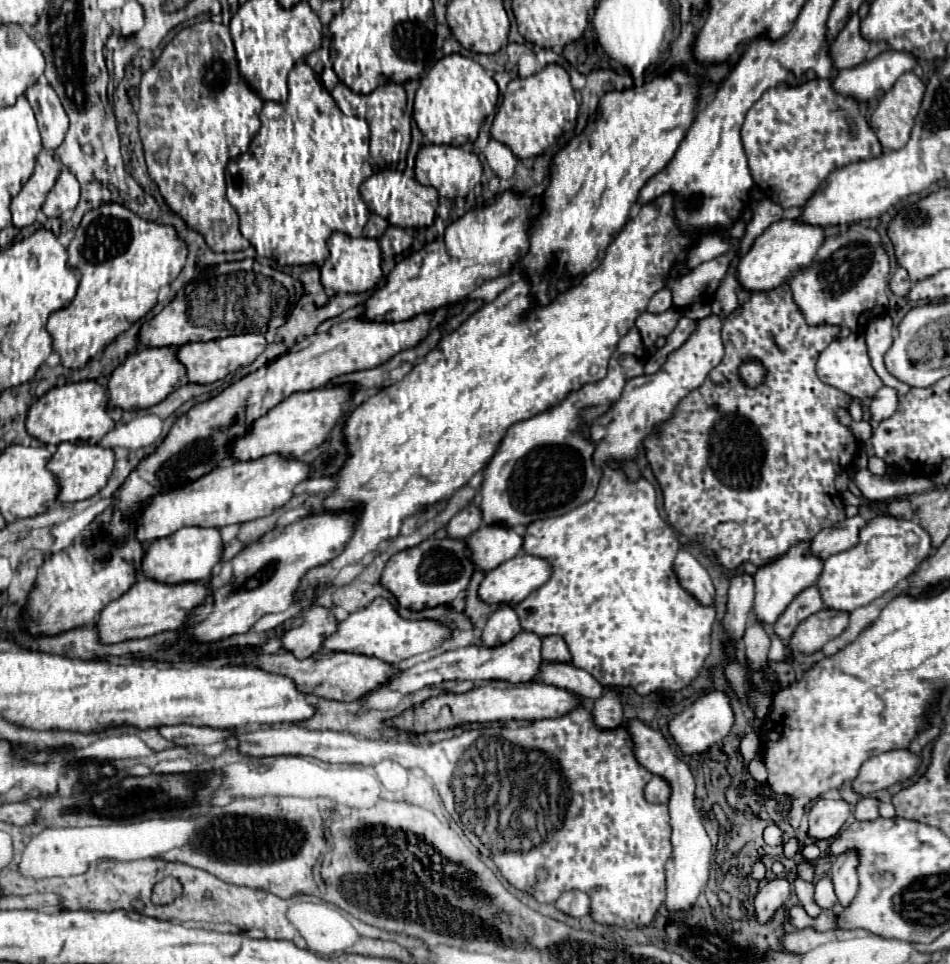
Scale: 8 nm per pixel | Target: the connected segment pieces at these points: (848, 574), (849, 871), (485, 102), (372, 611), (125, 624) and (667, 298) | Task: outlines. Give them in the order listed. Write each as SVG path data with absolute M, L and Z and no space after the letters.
M879 515L861 529L859 543L853 549L825 559L823 573L817 581L821 599L835 611L851 613L857 607L865 607L883 593L891 591L903 577L911 575L915 567L931 555L931 549L931 537L917 521Z
M853 849L849 853L841 853L833 859L831 881L835 885L835 895L839 897L839 903L843 907L847 907L857 893L857 887L859 887L857 865L859 865L859 857L857 857L857 853L853 853Z
M463 55L443 57L423 75L413 106L413 119L421 133L435 145L463 145L477 139L481 123L495 111L499 89L493 77L473 59Z
M377 597L369 607L351 613L333 633L325 639L323 649L327 651L341 651L341 653L359 653L367 657L377 657L389 665L399 665L401 661L437 649L445 641L451 639L451 629L435 619L405 619L401 617L395 607L385 599Z
M141 577L127 593L111 601L99 615L99 637L101 643L119 643L127 639L143 639L169 629L181 629L189 619L191 611L205 601L209 595L207 581L185 581L185 583L159 583L149 577Z
M665 287L665 289L661 289L661 291L657 291L655 295L653 295L653 301L649 301L649 313L663 313L663 311L667 311L667 309L671 309L673 307L673 303L671 303L671 293L669 293L669 289Z

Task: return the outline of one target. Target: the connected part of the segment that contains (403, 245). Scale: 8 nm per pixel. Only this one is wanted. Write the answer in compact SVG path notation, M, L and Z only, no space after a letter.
M391 225L385 231L385 235L379 239L379 246L382 256L395 257L401 255L411 247L411 237L409 237L409 233L405 229Z

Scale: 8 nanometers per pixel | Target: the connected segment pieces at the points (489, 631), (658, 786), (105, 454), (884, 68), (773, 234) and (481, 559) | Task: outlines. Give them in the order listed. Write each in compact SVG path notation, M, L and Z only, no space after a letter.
M503 605L487 621L487 627L483 629L483 645L495 647L495 645L507 643L519 631L521 631L521 623L515 609L511 605Z
M653 775L651 781L649 781L647 787L645 787L645 797L647 797L651 803L667 803L667 801L669 801L669 795L671 795L671 785L669 785L669 781L665 781L665 779L659 777L659 775Z
M61 443L57 453L47 463L47 469L61 481L59 499L61 501L83 501L99 493L113 471L113 449L101 447L101 445L89 445L89 443Z
M883 51L873 61L859 63L851 69L839 71L833 79L833 87L839 93L851 95L857 101L877 97L877 89L889 91L901 73L911 71L917 65L917 59L911 53L903 51Z
M781 219L773 223L763 235L755 239L749 253L739 259L737 265L737 281L747 291L769 291L785 283L789 277L793 279L799 271L807 269L817 255L817 249L823 245L825 233L823 227L801 223L795 219Z
M483 525L467 539L467 547L473 563L491 571L521 551L523 537L507 525Z

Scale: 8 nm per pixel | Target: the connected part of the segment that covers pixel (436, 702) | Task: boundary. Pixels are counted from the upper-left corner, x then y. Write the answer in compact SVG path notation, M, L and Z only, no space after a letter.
M491 681L485 687L475 687L467 693L455 695L445 693L439 697L427 699L423 705L417 705L409 711L405 711L401 717L393 719L391 723L401 729L409 731L435 731L453 727L459 723L487 723L487 721L511 721L511 719L547 719L547 717L561 717L569 713L569 709L575 709L581 705L581 697L559 689L555 685L545 685L541 681L529 681L529 683L509 683L509 681Z

